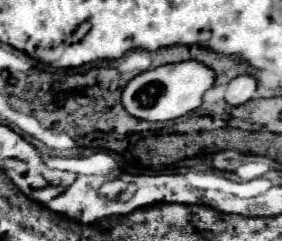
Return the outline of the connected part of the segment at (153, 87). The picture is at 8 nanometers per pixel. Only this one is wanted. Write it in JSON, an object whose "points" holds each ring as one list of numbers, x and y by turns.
{"points":[[195,59,161,65,161,67,143,71,137,77,133,77,127,83,127,87,123,89,121,103,137,119,145,119,145,121,177,119,177,117,183,117,183,115,195,111,197,107,201,107,205,91,209,91,215,85,215,77,217,75,211,67,207,67]]}

